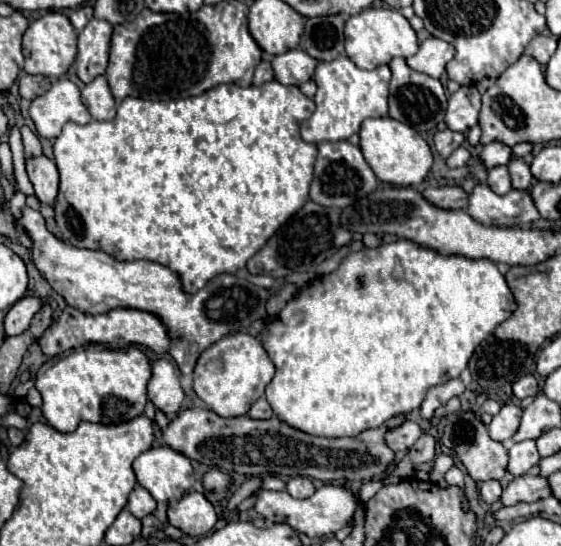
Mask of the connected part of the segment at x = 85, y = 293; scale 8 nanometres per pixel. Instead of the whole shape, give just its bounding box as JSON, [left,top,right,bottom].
[21,209,273,375]

